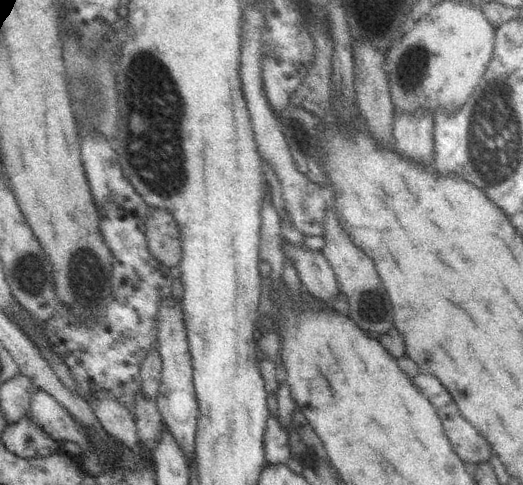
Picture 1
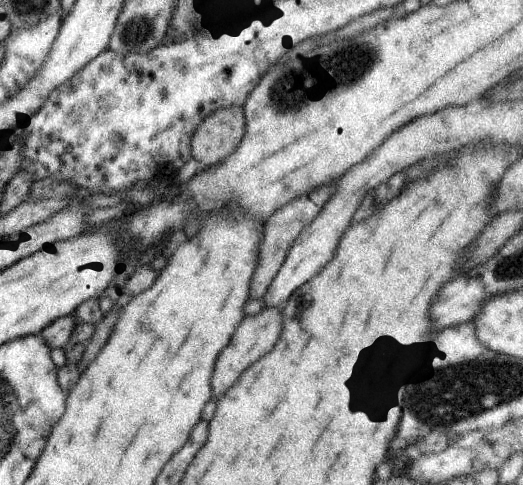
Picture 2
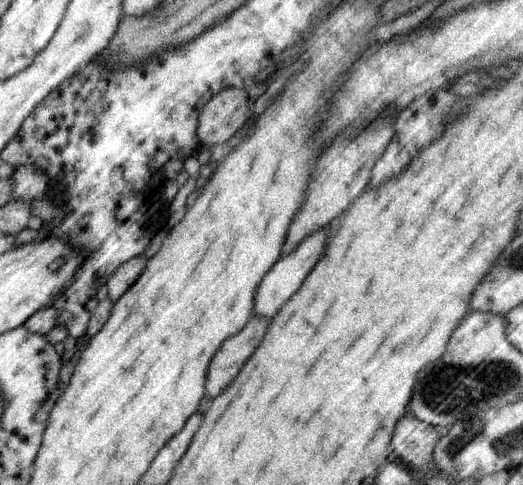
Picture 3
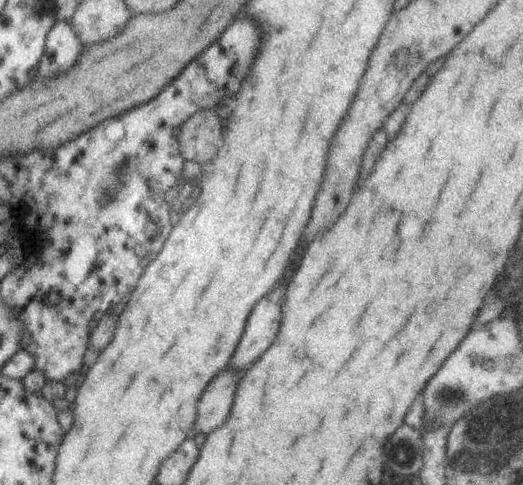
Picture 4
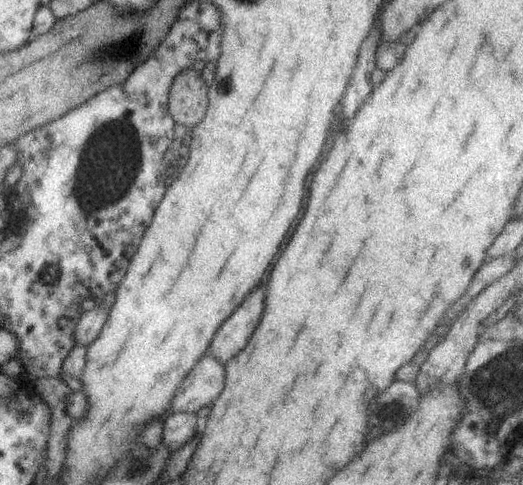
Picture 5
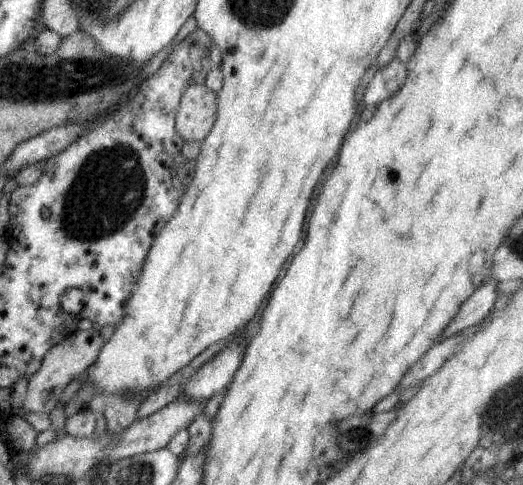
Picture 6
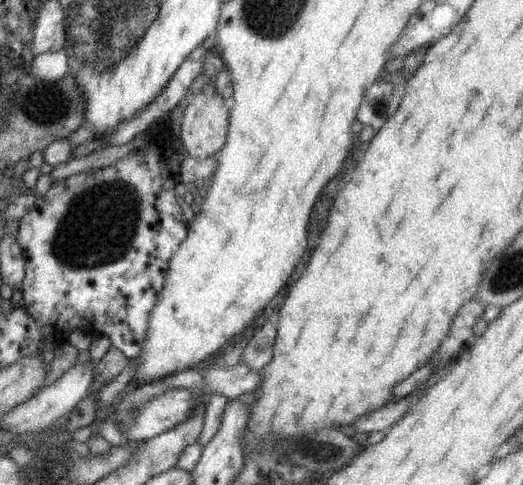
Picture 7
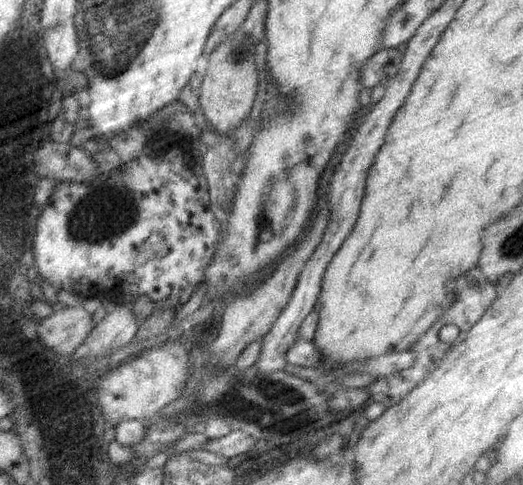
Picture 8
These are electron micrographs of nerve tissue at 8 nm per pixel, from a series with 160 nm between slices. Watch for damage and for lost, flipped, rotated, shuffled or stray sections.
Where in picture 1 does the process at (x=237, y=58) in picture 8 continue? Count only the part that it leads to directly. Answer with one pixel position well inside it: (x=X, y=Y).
(x=164, y=238)

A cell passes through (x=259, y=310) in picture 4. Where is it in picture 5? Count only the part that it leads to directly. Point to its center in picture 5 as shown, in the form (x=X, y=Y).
(x=230, y=338)

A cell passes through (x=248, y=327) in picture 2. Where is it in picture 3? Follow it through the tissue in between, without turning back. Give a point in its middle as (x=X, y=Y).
(x=231, y=354)

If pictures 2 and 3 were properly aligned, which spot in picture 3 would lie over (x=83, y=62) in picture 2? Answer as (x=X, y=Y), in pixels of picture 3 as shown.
(x=98, y=44)

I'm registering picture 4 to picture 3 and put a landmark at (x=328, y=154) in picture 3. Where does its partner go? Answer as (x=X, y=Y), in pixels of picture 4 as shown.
(x=313, y=171)

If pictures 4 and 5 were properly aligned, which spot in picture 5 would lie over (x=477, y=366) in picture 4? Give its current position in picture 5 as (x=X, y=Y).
(x=476, y=330)

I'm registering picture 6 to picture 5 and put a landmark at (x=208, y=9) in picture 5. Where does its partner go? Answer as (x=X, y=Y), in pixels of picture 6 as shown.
(x=222, y=31)

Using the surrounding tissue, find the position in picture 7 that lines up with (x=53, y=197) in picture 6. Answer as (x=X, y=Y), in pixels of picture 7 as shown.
(x=59, y=213)

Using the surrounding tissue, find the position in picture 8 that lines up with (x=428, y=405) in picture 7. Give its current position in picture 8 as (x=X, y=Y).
(x=450, y=371)

